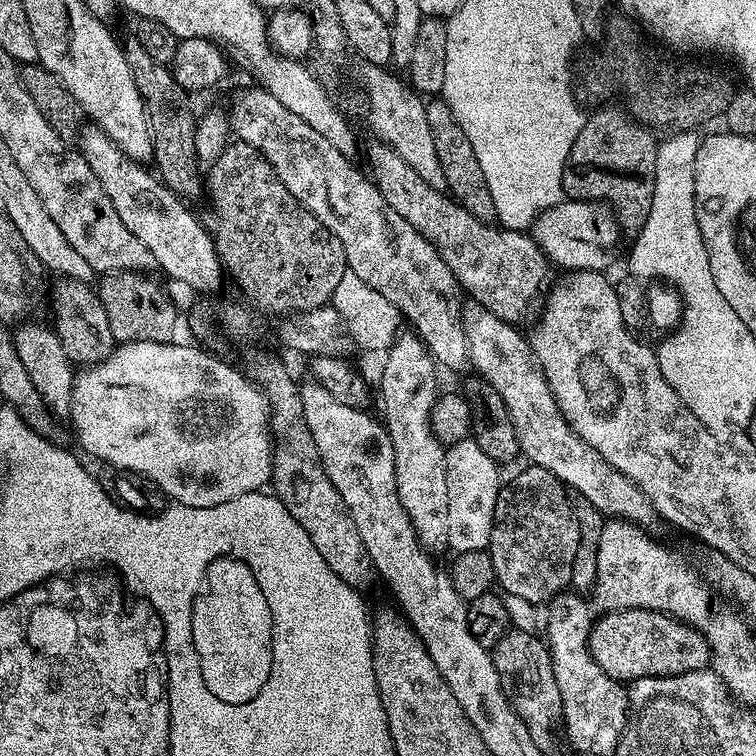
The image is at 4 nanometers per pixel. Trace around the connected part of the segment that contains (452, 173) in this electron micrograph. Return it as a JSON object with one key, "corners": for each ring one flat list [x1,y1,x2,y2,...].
{"corners":[[443,98,429,99,426,104,426,122,430,122,430,134,434,134,434,150,438,150,438,162,442,162,442,174,446,174,448,192,452,199,467,212,474,214,474,218,495,221,494,198,490,196,490,186,486,186,486,174,482,174,482,166,478,166,478,158,474,158,474,146,470,146,466,130,458,126,454,110,450,110]]}

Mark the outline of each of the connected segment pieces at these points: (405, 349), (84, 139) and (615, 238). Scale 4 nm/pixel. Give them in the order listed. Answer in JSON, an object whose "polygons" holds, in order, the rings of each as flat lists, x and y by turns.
{"polygons":[[[408,330,401,331,399,335,397,335,391,348,387,349,386,357,388,356,388,361,385,362,384,369,380,372,380,396,384,399,384,416,382,415,382,423,384,427,388,429,390,442,394,446,394,466,396,467,398,496,402,502,402,506,406,510,406,514,412,519,412,525,418,534,420,545,429,550,437,550,436,548,442,548,442,550,444,550,448,548,448,531,450,530,450,522,447,519,448,515,450,515,450,498,446,498,446,458,444,457,446,448,445,445,441,444,440,439,432,432,432,411,434,410,434,404,438,395,438,389,436,389,436,372,438,373,438,365,436,361,432,359,432,353,429,352,428,347,424,345,423,340,411,331,408,331,409,333,407,331]],[[85,123,78,133,78,149,85,158,87,165,94,170,94,175,102,182,102,187,114,204,122,223,150,250,156,259,159,271,164,271,172,280,193,288,196,294,216,294,220,291,220,283,226,280,226,271,221,263,219,254,216,253,216,241,213,235,203,226,200,220,187,208,185,201,173,192,159,175,147,172,143,163,129,160,127,154,101,130,97,124]],[[565,198,537,218,530,229,532,241,546,254,550,264,568,272,604,272,616,256,622,229,616,214,603,202]]]}

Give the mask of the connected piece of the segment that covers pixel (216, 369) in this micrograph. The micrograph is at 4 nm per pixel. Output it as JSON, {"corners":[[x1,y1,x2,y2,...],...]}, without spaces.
{"corners":[[173,342,121,343,113,347,110,355,97,364,85,367,75,373,72,381,72,411,70,421,76,430,76,440,92,456,112,464,113,469,125,468,131,472,150,478,164,491,169,501,195,508,218,506,222,502,230,502,230,498,238,498,247,492,261,491,272,479,272,458,274,455,274,436,270,431,270,405,263,392,248,379,243,371,231,368,219,355,213,354,199,346,191,348,188,344]]}

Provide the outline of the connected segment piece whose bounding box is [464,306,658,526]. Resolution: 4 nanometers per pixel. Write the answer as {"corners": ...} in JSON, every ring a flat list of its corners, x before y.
{"corners":[[468,306,464,310,464,329,468,338,468,357,473,369,477,368,479,379,484,380,502,397,502,402,506,402,506,410,510,410,510,418,514,422,514,430,518,434,520,450,529,465,550,470,562,481,576,496,585,496,606,518,617,520,629,520,631,524,649,526,648,524,657,523,656,508,646,498,646,494,638,487,633,480,626,478,594,446,582,442,578,434,566,422,546,378,542,374,540,365,536,363,536,357,532,354,532,348,528,345,528,337,515,324,507,324,502,318,490,314,490,310,479,306]]}

